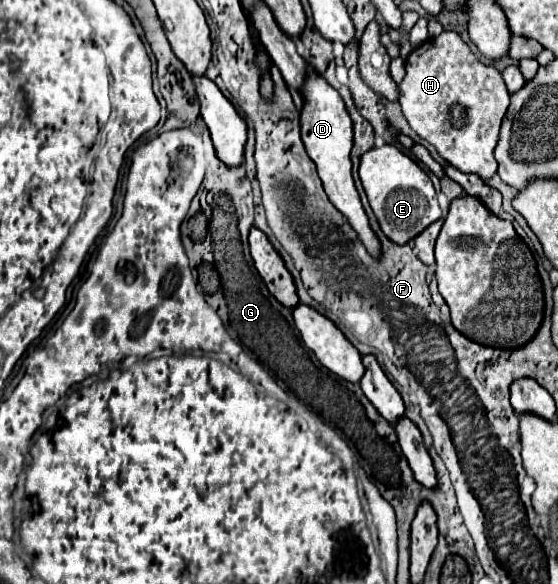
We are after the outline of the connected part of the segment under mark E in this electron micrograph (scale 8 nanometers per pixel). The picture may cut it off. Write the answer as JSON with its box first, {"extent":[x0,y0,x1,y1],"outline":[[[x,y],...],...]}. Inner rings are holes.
{"extent":[360,145,442,245],"outline":[[[394,145],[374,147],[360,157],[360,181],[368,195],[370,207],[386,233],[398,245],[408,243],[418,233],[422,233],[430,223],[442,217],[442,211],[436,201],[436,191],[430,177],[420,169],[420,165],[404,155]]]}

